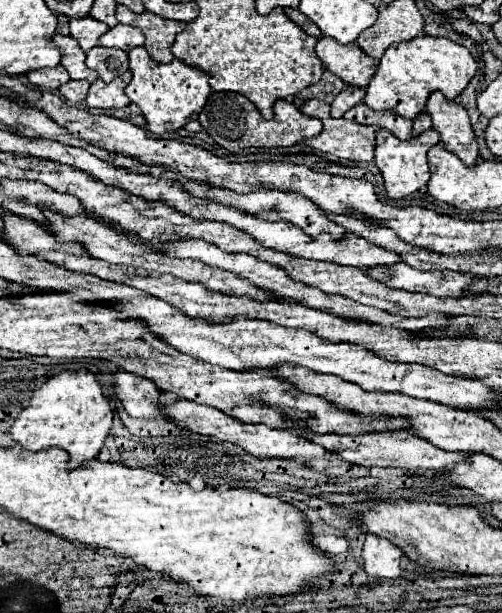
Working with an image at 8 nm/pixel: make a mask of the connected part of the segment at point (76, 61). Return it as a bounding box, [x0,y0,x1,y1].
[56,36,98,82]

